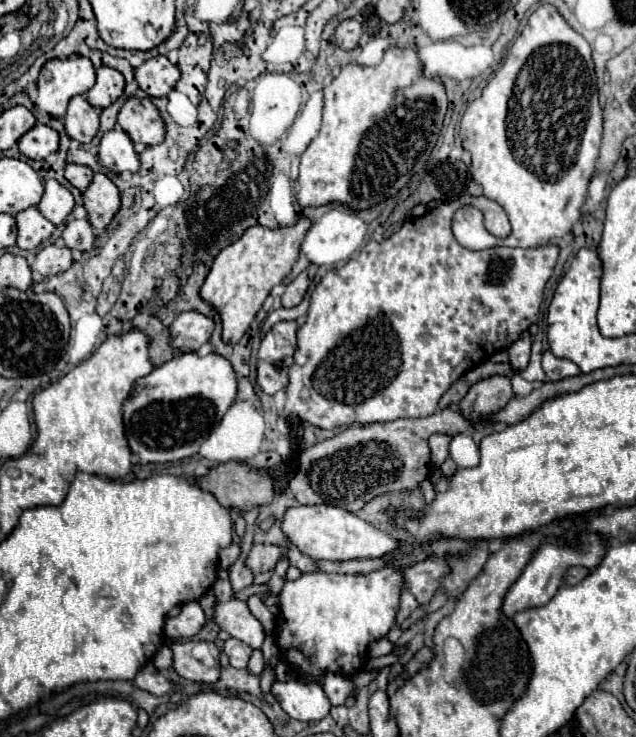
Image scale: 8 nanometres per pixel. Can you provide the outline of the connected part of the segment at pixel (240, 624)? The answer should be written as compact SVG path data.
M217 579L214 583L218 585L216 586L215 622L221 626L221 630L229 632L233 638L245 642L253 650L261 648L265 640L265 630L261 622L249 612L245 602L233 597L228 579Z

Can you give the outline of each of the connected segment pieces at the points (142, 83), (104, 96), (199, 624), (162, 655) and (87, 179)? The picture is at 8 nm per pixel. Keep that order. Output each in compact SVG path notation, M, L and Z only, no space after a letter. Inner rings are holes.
M165 56L151 58L135 68L135 80L141 90L145 90L151 98L153 96L167 96L177 80L181 78L179 68L171 64Z
M101 66L97 68L95 86L87 92L87 102L95 108L107 108L123 94L123 88L125 88L123 74L109 66Z
M189 602L183 610L165 622L167 638L191 638L205 626L205 614L199 602Z
M161 646L161 648L155 652L155 656L153 656L151 662L157 666L157 670L167 672L167 668L169 668L171 662L173 662L173 652L169 650L169 646Z
M67 164L65 168L65 178L75 186L79 188L81 192L91 184L91 178L93 178L93 170L89 166L79 166L79 164Z

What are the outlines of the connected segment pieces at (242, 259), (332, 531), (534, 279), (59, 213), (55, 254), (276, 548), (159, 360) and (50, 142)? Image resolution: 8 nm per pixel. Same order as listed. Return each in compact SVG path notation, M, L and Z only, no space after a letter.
M301 218L289 228L273 230L257 224L249 228L237 242L223 248L221 254L215 258L199 296L217 310L223 324L221 338L225 344L235 344L243 338L255 314L261 310L265 298L269 296L271 288L281 284L281 280L291 272L291 266L299 258L299 246L309 226L311 222L307 218Z
M297 506L283 518L285 536L307 556L315 560L353 560L383 558L399 550L399 538L339 506Z
M463 194L463 198L457 198L455 202L449 202L449 204L441 204L421 218L407 220L399 232L395 232L391 238L387 238L379 244L369 240L369 244L363 246L363 250L359 252L357 260L351 258L347 264L333 268L323 276L321 284L317 284L315 292L311 294L307 320L297 330L297 350L295 350L293 364L291 364L289 376L287 376L289 382L285 386L285 394L287 394L285 416L291 424L307 422L317 428L337 428L337 426L351 426L355 422L357 424L371 424L371 422L387 422L387 420L397 420L397 418L429 416L437 410L439 398L447 392L447 388L453 382L457 382L467 370L489 360L495 352L509 348L531 324L537 322L539 306L543 300L543 290L545 290L547 280L553 274L553 268L555 268L555 262L559 256L559 246L555 246L555 244L539 246L539 248L499 248L497 246L497 248L489 248L489 250L481 250L481 252L471 252L471 250L463 248L461 244L457 244L457 240L451 234L451 212L455 212L457 208L463 206L463 204L459 204L461 200L473 202L479 208L501 210L499 204L495 204L493 200L489 200L485 196L471 198L469 194Z
M49 178L49 180L45 180L45 196L37 208L41 210L41 214L47 220L51 220L55 226L59 226L73 212L75 200L67 188L63 188L57 180Z
M51 244L45 246L37 256L35 262L31 264L31 270L39 272L41 276L55 276L65 270L69 270L73 264L73 254L67 246L63 244Z
M255 544L247 558L247 566L255 574L267 572L267 570L273 570L283 556L285 556L285 548L279 544Z
M139 314L131 320L127 330L139 330L149 338L149 360L153 366L161 366L175 356L175 350L169 346L169 328L163 326L157 318Z
M43 124L33 126L19 140L21 154L31 160L45 160L49 154L57 152L57 148L59 148L59 134L53 128Z

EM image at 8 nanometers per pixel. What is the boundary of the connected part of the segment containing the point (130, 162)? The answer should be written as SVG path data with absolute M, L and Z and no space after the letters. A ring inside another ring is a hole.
M115 126L107 134L103 134L99 144L99 162L111 172L137 172L139 158L133 148L133 142L121 126Z

